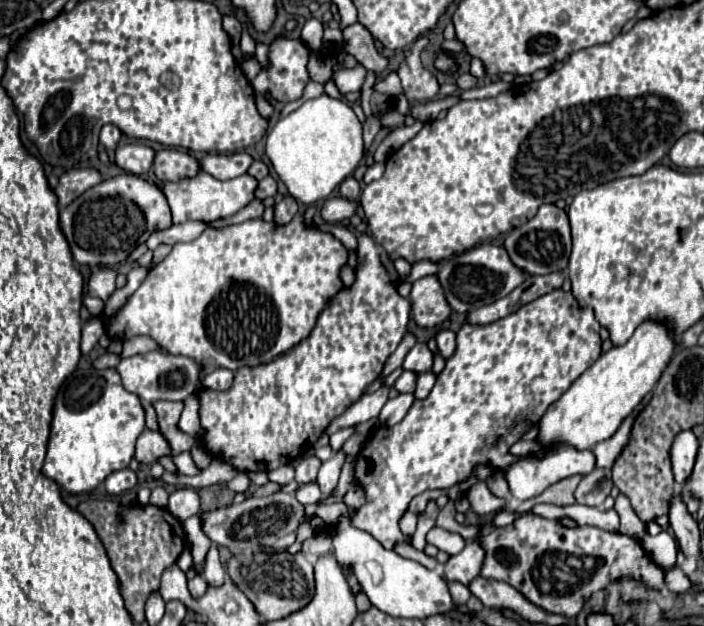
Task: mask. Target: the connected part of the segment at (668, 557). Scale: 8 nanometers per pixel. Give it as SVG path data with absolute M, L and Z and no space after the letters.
M667 531L659 533L657 537L645 535L645 537L641 539L641 545L643 545L643 549L647 551L647 555L649 555L655 563L663 565L665 569L671 569L671 567L676 564L677 542Z

